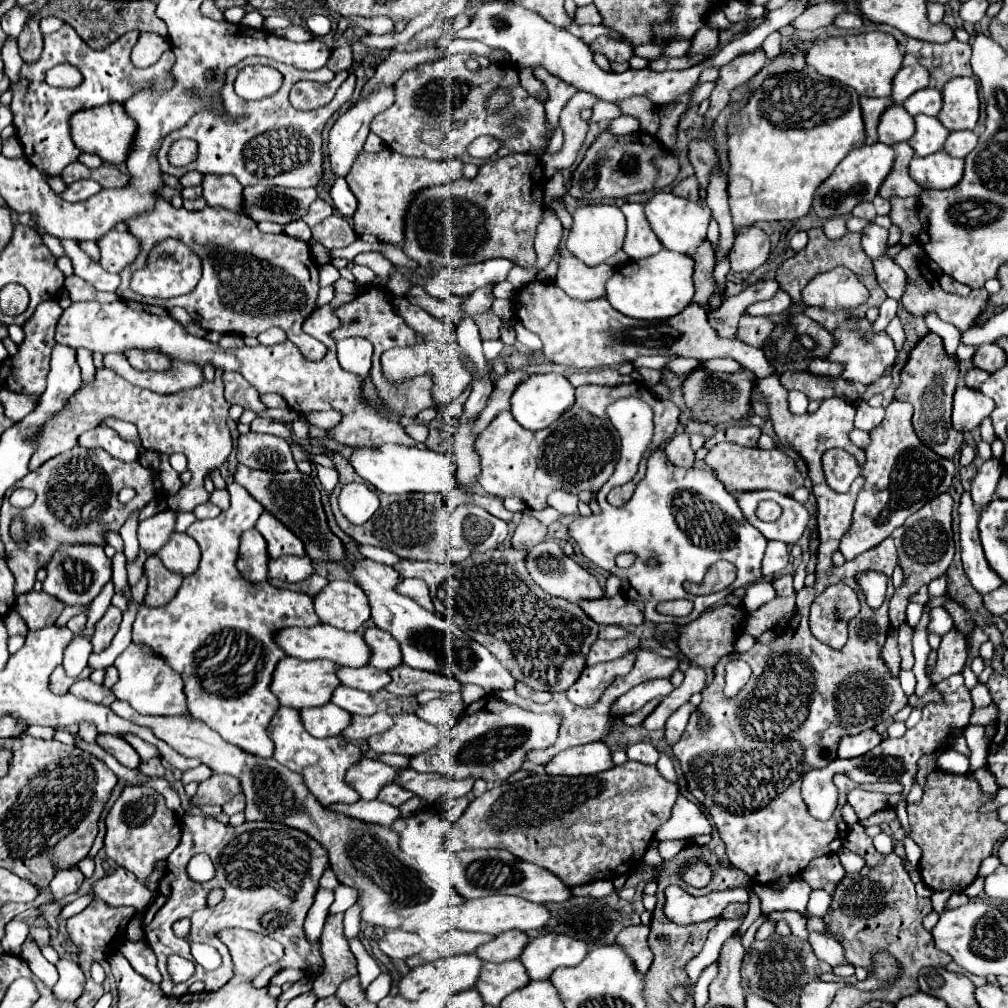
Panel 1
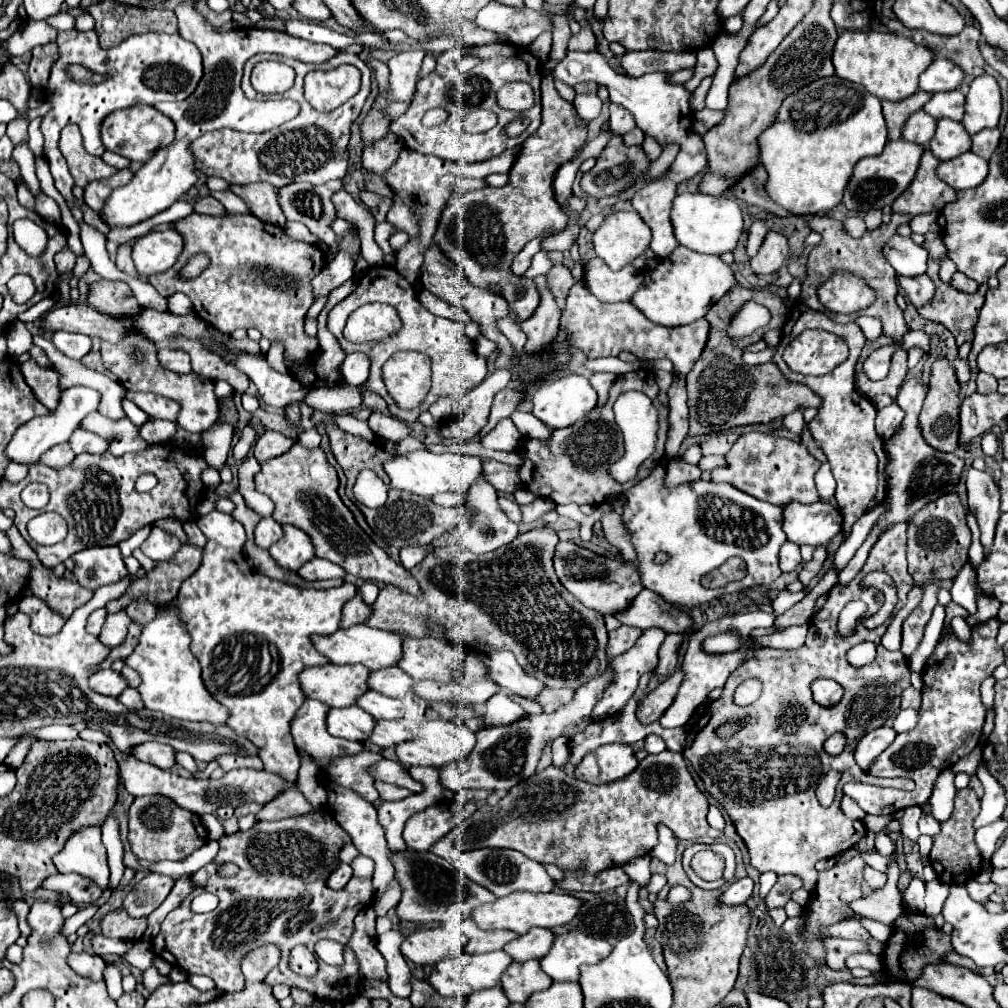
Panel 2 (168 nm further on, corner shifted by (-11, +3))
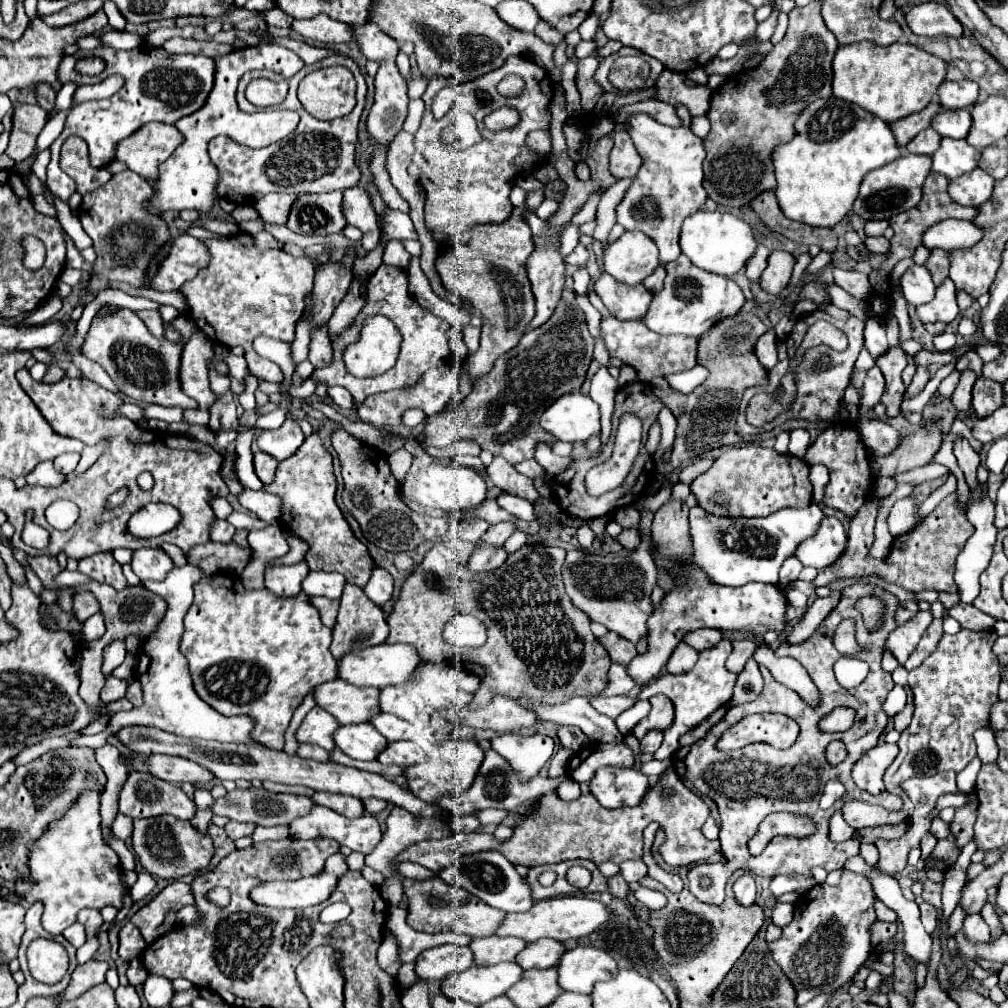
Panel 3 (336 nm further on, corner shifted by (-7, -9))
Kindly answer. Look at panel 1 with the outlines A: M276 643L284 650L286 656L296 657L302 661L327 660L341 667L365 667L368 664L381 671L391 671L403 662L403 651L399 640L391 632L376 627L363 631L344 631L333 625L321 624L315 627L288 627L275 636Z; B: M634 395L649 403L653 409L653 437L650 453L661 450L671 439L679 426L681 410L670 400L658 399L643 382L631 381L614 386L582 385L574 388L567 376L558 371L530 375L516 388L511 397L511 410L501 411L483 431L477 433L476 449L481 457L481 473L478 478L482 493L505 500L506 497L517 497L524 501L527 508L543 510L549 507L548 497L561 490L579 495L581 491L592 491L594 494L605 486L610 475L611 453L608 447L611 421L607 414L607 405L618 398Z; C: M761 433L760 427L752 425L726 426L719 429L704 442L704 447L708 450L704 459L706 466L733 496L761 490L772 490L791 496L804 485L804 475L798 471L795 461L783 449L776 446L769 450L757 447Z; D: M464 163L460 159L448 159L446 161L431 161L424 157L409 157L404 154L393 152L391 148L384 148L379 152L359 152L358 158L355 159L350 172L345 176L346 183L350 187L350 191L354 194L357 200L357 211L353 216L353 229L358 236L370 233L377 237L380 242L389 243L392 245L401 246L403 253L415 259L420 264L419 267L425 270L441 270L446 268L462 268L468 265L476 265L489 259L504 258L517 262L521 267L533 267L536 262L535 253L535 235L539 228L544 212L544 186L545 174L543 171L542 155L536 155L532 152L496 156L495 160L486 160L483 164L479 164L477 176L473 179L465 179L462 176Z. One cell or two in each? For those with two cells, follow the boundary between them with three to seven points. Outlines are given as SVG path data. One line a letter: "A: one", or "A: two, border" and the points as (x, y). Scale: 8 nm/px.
A: two, border (363, 631), (362, 634), (371, 651), (368, 659), (369, 663)
B: two, border (575, 388), (573, 405), (548, 426), (537, 431), (525, 428), (511, 414), (511, 410)
C: two, border (756, 447), (722, 441), (714, 444), (708, 450)
D: two, border (462, 178), (424, 188), (414, 197), (405, 214), (402, 246)

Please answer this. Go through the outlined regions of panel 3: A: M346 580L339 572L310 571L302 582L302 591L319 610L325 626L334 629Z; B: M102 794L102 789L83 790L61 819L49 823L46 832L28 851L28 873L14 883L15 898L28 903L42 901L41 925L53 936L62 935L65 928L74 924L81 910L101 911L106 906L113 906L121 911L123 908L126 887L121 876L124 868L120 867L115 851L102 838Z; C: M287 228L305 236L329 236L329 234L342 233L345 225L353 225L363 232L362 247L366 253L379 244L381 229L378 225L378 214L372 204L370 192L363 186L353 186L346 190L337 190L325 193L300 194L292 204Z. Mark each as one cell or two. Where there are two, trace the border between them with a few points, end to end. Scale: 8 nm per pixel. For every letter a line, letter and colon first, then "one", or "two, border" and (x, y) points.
A: two, border (310, 597), (323, 595), (339, 599)
B: one
C: two, border (342, 191), (341, 209), (347, 224)

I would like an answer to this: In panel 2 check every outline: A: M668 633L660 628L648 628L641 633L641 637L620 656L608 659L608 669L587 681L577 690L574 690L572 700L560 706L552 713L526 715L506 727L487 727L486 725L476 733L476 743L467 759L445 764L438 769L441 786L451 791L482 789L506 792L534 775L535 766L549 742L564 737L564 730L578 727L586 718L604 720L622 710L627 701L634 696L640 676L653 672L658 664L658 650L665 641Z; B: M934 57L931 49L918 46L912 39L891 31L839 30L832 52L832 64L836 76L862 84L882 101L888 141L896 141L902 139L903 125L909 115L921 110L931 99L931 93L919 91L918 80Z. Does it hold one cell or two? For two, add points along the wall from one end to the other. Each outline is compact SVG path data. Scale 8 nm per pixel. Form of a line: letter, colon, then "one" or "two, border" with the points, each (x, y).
A: two, border (608, 669), (611, 670), (610, 681), (592, 708), (591, 717)
B: two, border (918, 91), (896, 101), (882, 101)

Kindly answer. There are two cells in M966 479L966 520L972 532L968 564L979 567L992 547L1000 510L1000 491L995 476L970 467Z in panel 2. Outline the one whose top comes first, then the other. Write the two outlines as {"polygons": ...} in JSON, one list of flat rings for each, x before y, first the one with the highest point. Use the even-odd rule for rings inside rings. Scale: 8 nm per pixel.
{"polygons":[[[970,467,966,479,968,509,973,513,980,530,980,542,984,555,992,547,1000,510,1000,491,995,476]],[[968,508,966,509,966,520,967,525,969,525,969,529,971,529,972,532,972,542,968,550,968,564,970,564,972,568,976,569,979,567,981,562,985,560,986,555,984,555,983,546,980,542,979,525,977,525,977,521,973,517,973,513,971,513]]]}

